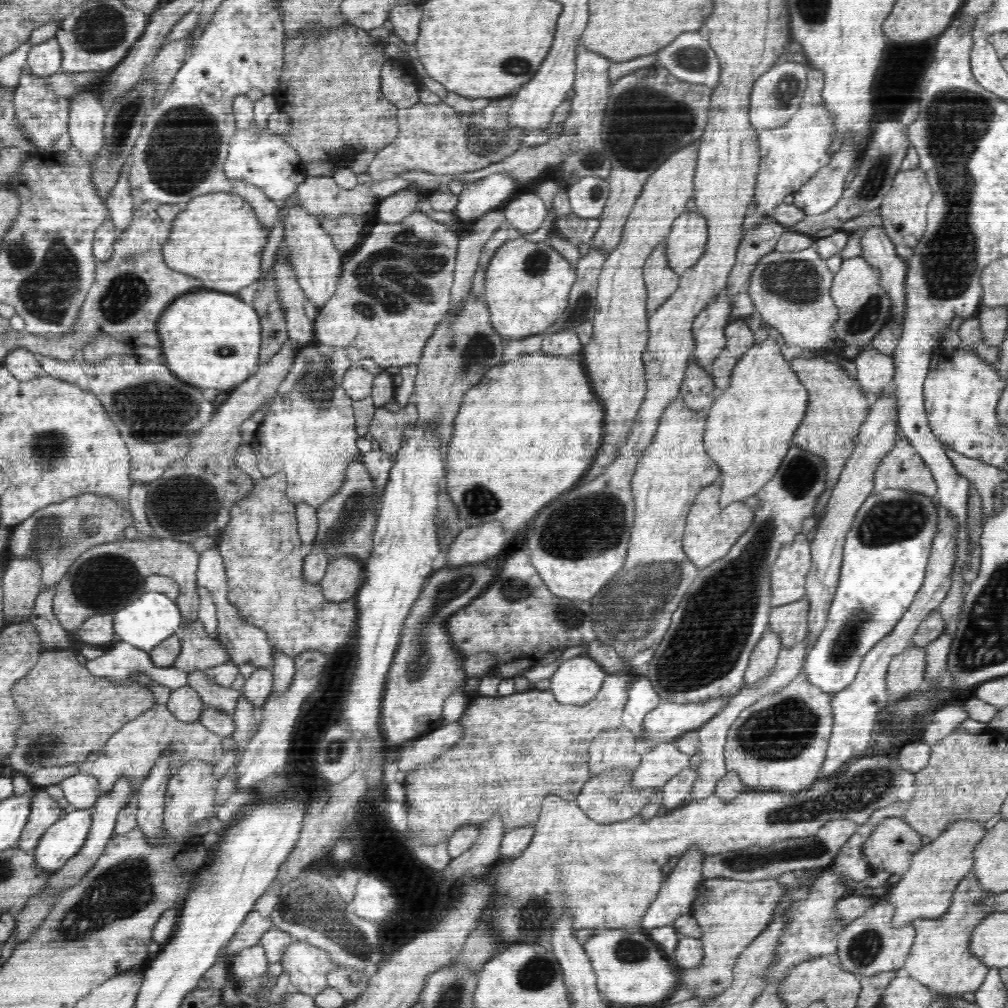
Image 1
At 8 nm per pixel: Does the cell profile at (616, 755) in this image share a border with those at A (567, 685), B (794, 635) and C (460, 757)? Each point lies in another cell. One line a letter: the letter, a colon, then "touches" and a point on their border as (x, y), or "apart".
A: apart
B: apart
C: touches (593, 741)

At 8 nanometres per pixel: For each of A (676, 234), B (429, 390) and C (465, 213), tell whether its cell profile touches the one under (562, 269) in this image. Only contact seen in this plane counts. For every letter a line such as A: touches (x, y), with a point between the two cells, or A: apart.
A: apart
B: touches (491, 323)
C: apart

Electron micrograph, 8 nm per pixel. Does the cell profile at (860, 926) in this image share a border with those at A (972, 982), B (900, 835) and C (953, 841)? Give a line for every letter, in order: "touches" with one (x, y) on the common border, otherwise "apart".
A: touches (910, 946)
B: apart
C: touches (894, 914)

